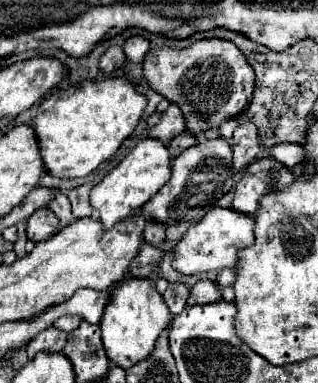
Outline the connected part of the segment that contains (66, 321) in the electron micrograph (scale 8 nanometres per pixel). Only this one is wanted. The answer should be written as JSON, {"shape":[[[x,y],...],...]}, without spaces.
{"shape":[[[60,316],[60,318],[56,318],[54,326],[58,330],[72,332],[72,330],[76,330],[76,326],[80,326],[80,322],[82,322],[82,318],[76,318],[76,316]]]}

